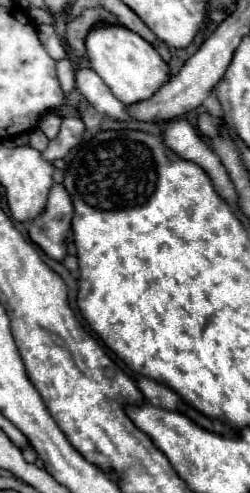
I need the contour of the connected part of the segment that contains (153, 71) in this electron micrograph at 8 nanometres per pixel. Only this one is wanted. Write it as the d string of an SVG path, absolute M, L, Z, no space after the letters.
M122 26L94 28L86 38L86 50L90 58L90 68L104 80L104 84L112 90L112 94L124 104L152 98L152 94L156 94L156 90L164 86L164 82L168 82L170 78L168 62L162 60L162 56L154 50L154 46L148 44L136 32Z

